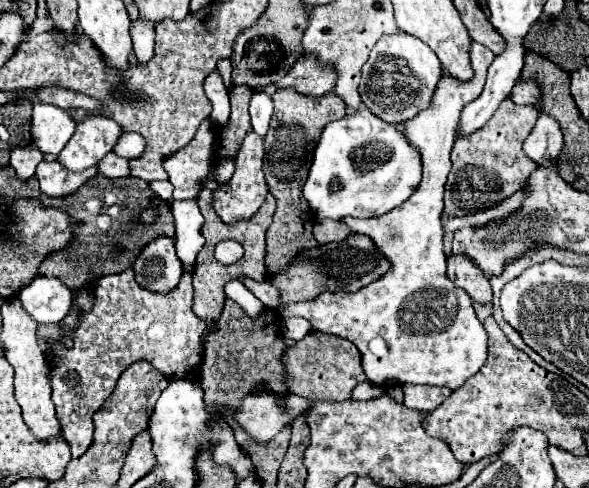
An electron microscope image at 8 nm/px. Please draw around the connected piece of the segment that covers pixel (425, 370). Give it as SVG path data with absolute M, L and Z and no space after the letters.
M472 42L470 62L472 62L474 78L468 82L460 82L444 72L436 86L436 94L432 96L432 106L428 106L428 110L422 110L420 114L416 114L416 118L396 126L404 134L404 138L408 138L408 142L414 142L414 146L420 150L420 158L422 158L422 180L420 180L420 186L416 186L416 190L412 192L412 198L408 198L406 202L402 202L402 206L396 206L396 210L390 210L384 216L362 218L362 220L360 218L342 218L340 220L352 232L372 238L374 246L390 262L388 272L384 276L380 276L376 282L360 288L354 294L324 292L324 294L318 294L316 300L286 304L286 306L280 306L280 310L278 310L282 318L302 316L312 324L314 330L336 334L336 336L342 336L342 338L348 338L350 342L354 342L362 354L362 368L364 368L368 380L382 388L412 382L412 384L446 386L450 390L456 390L472 374L476 374L480 370L480 366L486 362L486 340L488 340L486 330L474 314L470 296L458 288L454 292L454 284L446 276L446 254L442 250L442 236L444 236L442 194L444 194L446 176L450 174L450 166L452 166L450 150L456 140L456 124L460 120L462 108L482 94L484 82L486 82L486 70L492 64L492 60L494 60L492 50L488 50L486 46L480 46L478 42Z

